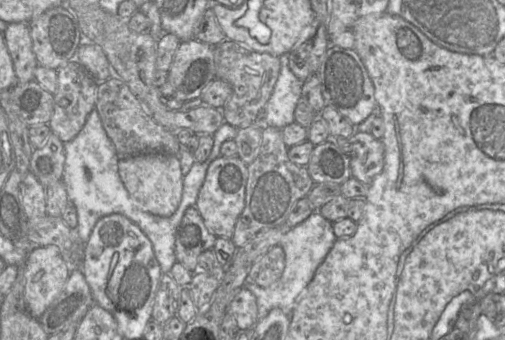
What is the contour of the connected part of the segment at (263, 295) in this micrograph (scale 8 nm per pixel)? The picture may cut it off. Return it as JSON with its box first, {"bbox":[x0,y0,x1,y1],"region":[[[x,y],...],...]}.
{"bbox":[244,211,336,319],"region":[[[314,211],[302,223],[288,229],[279,242],[285,253],[285,267],[280,279],[270,287],[260,287],[249,281],[244,286],[256,297],[258,319],[263,319],[274,308],[291,314],[295,304],[313,280],[316,271],[327,258],[335,243],[336,237],[332,223],[317,211]]]}

